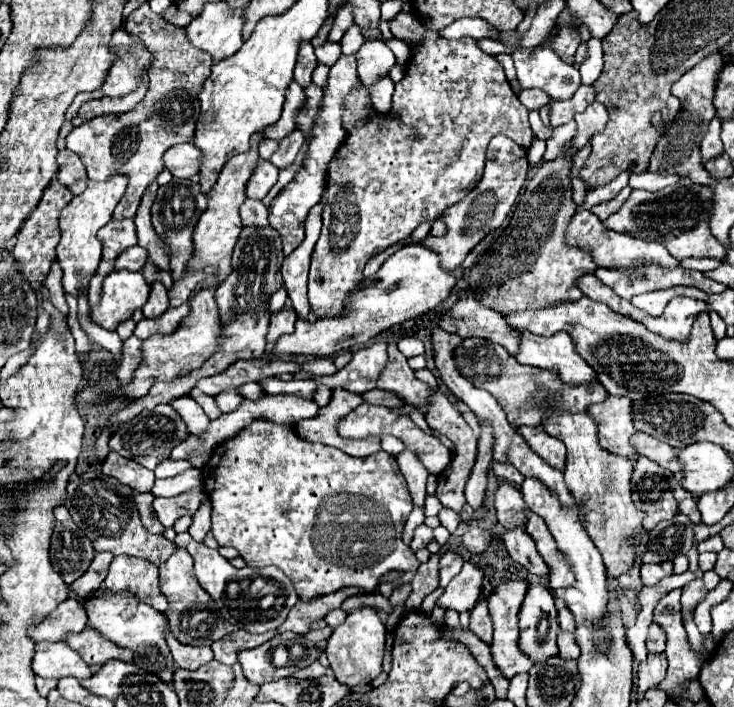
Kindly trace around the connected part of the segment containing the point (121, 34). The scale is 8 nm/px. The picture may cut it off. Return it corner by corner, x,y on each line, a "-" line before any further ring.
117,29
113,33
109,47
111,51
115,51
117,61
113,61
111,69
107,71
105,83
96,91
79,93
66,111
67,121
71,121
77,115
81,105
91,99
121,97
127,91
133,91
137,87
137,79
143,73
143,69
147,71
151,59
149,51
145,51
145,47
141,47
139,43
135,43
133,47
133,39
125,33
125,29

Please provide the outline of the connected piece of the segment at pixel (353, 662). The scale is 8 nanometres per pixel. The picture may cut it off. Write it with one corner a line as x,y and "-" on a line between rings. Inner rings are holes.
361,607
349,613
345,623
333,629
333,635
327,639
325,647
325,655
335,673
335,679
349,687
371,683
381,673
383,653
385,653
385,625
379,613
371,607

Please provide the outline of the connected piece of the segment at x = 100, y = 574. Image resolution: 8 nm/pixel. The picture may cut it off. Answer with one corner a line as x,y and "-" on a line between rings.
97,553
95,559
91,561
89,569
77,581
73,581
69,585
69,589
75,591
79,599
91,597
101,587
101,583
105,581
107,569
109,569
109,563
111,561
113,561
113,555
111,553

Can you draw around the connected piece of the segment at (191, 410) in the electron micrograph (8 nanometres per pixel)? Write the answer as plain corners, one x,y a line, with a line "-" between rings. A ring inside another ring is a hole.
189,395
179,397
179,399
171,401
169,405
171,405
171,407
173,407
181,417
183,417
183,421
185,421
189,433
193,433
193,435
203,433
205,427
209,425
207,415
203,413
203,409
201,409
201,407
199,407
199,405
189,397

